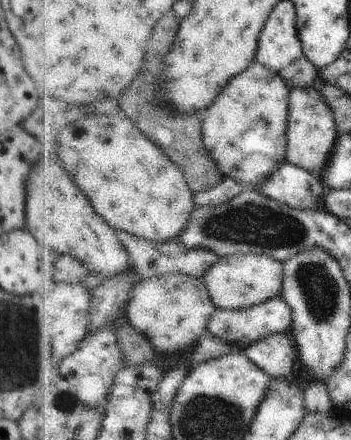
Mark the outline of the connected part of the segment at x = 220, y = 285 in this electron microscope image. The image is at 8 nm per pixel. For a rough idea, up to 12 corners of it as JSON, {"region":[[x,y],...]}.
{"region":[[232,255],[205,276],[218,308],[241,311],[283,296],[286,266]]}

